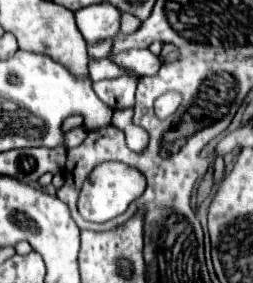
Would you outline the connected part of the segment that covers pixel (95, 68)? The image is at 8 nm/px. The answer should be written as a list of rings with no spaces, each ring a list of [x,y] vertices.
[[[90,58],[88,62],[88,74],[94,82],[98,80],[104,80],[104,78],[116,78],[116,76],[122,76],[126,74],[124,70],[120,70],[116,64],[112,64],[108,58],[102,58],[102,60],[94,60]]]

